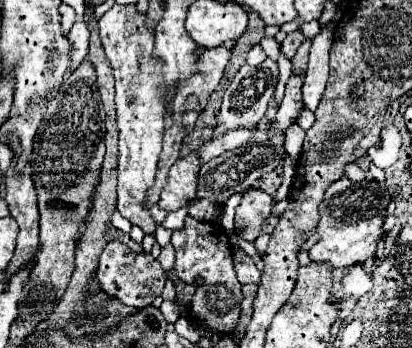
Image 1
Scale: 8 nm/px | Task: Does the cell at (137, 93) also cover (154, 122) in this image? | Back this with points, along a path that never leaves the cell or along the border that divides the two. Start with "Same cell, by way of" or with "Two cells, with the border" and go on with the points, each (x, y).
Same cell, by way of (148, 103)

